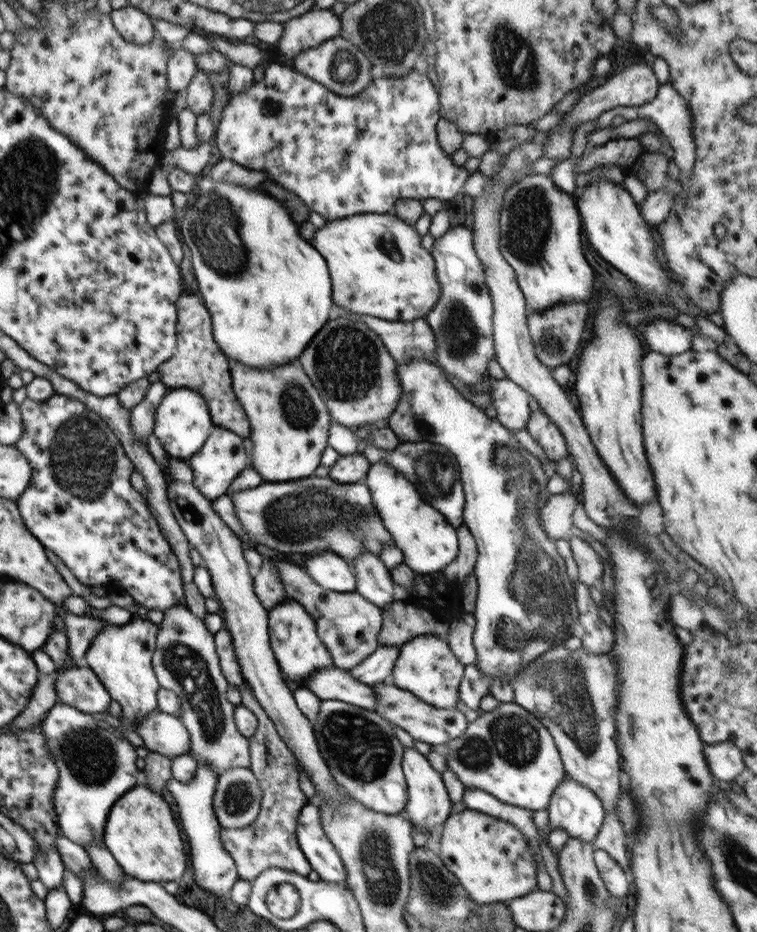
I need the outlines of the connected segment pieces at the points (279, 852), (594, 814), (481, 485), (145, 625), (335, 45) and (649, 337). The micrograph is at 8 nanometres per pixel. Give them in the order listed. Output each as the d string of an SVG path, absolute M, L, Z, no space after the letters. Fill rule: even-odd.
M224 626L215 634L215 647L223 675L230 685L240 689L241 705L248 708L259 723L256 734L249 739L249 768L263 792L260 812L252 824L244 828L221 828L222 848L234 859L239 878L244 880L252 882L260 872L272 867L283 868L307 877L313 868L299 848L296 829L300 811L310 800L300 789L296 758L280 739L272 720L260 707L250 688L245 687L246 681L235 655L231 634Z
M568 776L551 794L547 811L549 831L563 828L571 838L591 845L599 835L605 816L598 796Z
M424 358L410 359L410 361L406 361L406 364L404 365L396 364L396 376L399 377L399 381L401 382L402 394L396 410L394 410L389 416L385 425L389 426L398 435L398 438L402 442L431 442L445 446L450 452L452 452L452 454L454 454L456 462L458 462L466 503L464 506L463 522L470 529L472 536L475 538L478 549L477 561L473 568L473 572L478 580L476 608L472 613L475 618L473 645L475 646L477 654L474 664L478 667L481 674L488 678L492 678L492 681L502 680L502 682L509 682L509 679L513 678L519 670L523 670L527 664L530 664L541 654L554 648L554 646L558 646L558 644L561 644L561 641L572 635L572 629L576 622L579 621L579 610L577 609L575 599L575 588L573 587L573 582L566 574L564 559L562 559L559 552L556 551L554 540L547 536L546 531L541 527L539 521L538 512L540 512L540 508L544 508L548 497L552 496L548 489L546 489L546 484L548 484L550 478L544 473L540 460L532 453L527 454L523 446L511 435L511 432L505 426L500 424L497 419L488 417L483 409L475 406L471 401L462 397L460 392L454 388L454 385L441 374L441 368L438 365L432 365L432 363L424 361Z
M134 615L123 625L114 625L105 621L101 631L93 638L85 654L83 663L90 667L107 689L111 700L122 707L120 723L134 727L152 710L157 710L157 692L160 689L151 658L157 641L158 625L148 619Z
M340 35L326 40L316 48L299 52L293 59L294 70L323 84L338 96L351 97L362 92L374 76L372 64L364 53Z
M652 320L645 326L640 339L646 349L664 356L676 356L692 350L692 336L687 325L676 324L678 320Z

